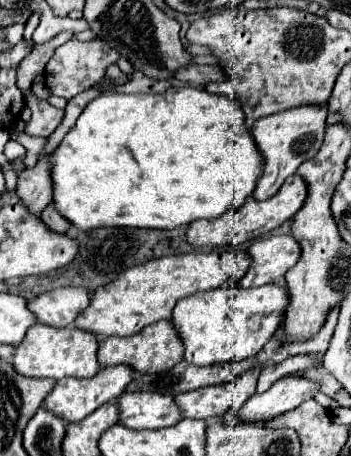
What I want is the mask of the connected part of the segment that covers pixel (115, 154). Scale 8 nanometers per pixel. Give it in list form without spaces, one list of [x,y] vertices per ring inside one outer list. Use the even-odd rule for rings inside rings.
[[[171,87],[161,95],[125,95],[125,93],[105,93],[93,99],[77,123],[67,131],[59,147],[51,153],[51,181],[53,181],[53,207],[81,231],[91,231],[99,227],[137,227],[137,229],[175,229],[179,225],[189,225],[197,219],[217,219],[229,207],[239,209],[253,193],[257,179],[261,177],[261,153],[251,137],[249,127],[245,125],[245,115],[239,101],[231,101],[221,95],[207,93],[197,87]]]

